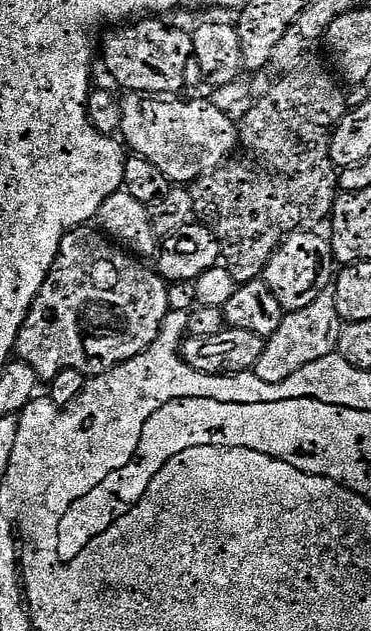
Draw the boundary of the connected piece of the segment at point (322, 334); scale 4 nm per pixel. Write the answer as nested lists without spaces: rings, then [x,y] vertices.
[[[328,290],[318,297],[318,301],[306,305],[306,309],[289,311],[285,314],[278,333],[268,338],[265,351],[257,361],[254,373],[267,383],[281,383],[286,381],[298,369],[310,365],[310,361],[318,361],[327,355],[337,354],[340,346],[340,328],[342,320],[338,313],[335,290]]]

